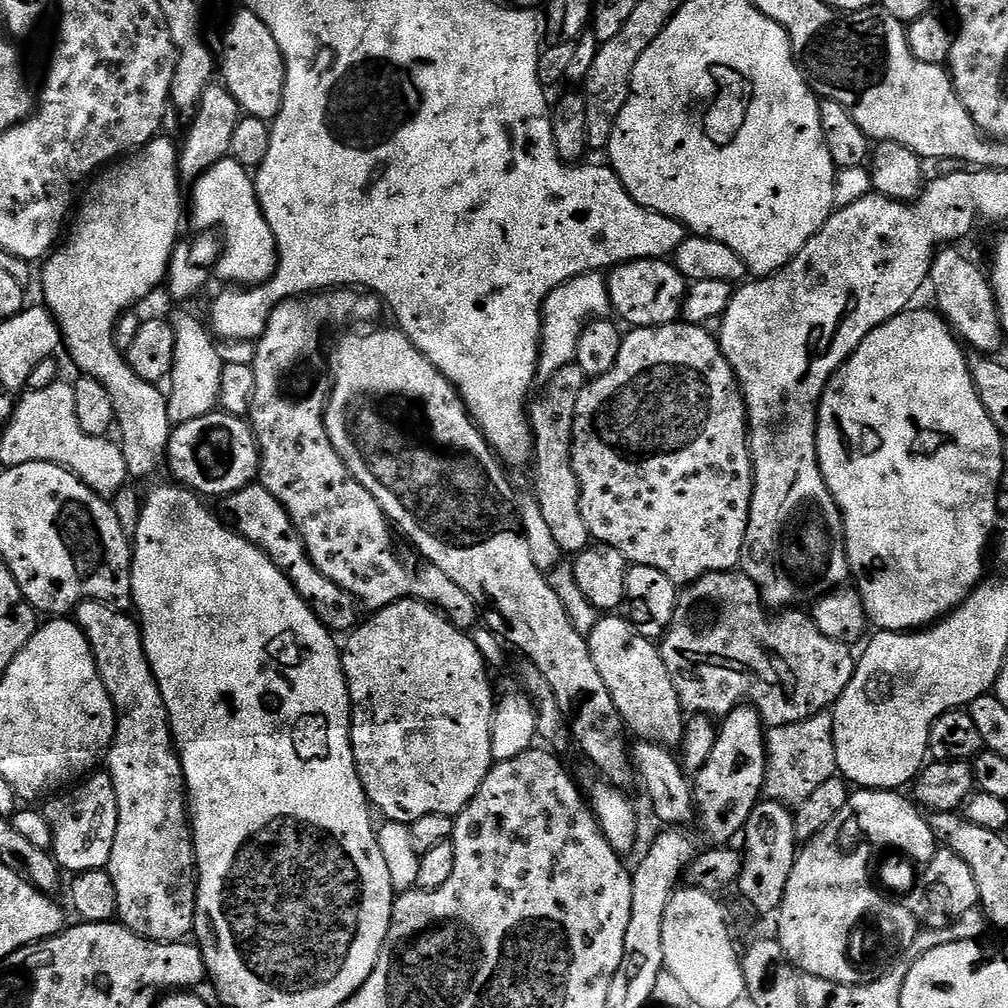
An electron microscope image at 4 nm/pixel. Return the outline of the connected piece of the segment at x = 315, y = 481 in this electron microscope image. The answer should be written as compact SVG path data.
M328 290L323 294L312 294L307 298L293 298L291 300L283 300L281 304L277 304L276 309L268 315L268 325L266 330L255 341L256 357L250 360L252 369L254 370L254 398L252 399L252 410L250 413L250 423L252 431L256 433L256 444L260 448L260 474L259 483L264 485L266 490L270 490L270 494L274 494L274 498L278 498L278 502L282 502L282 506L286 510L286 514L290 514L290 518L294 522L294 526L298 530L298 534L302 534L302 540L306 546L306 550L310 554L310 562L314 562L314 566L318 566L318 570L322 570L322 574L326 574L326 578L330 578L330 582L338 582L338 586L342 586L342 590L346 590L350 594L354 594L354 598L360 601L365 609L379 610L390 606L391 604L399 604L401 602L419 602L422 604L431 604L433 609L439 610L446 617L449 625L454 628L463 628L472 630L476 620L478 624L478 605L474 602L474 598L470 598L470 594L466 594L466 590L462 590L462 586L454 586L454 582L450 582L447 574L442 574L442 570L438 570L438 566L427 562L421 563L421 568L411 568L408 564L400 561L400 556L396 553L396 548L392 545L393 525L390 523L388 515L382 510L382 506L378 506L378 502L374 498L374 494L370 494L370 490L366 490L366 486L362 486L350 474L350 470L346 466L346 462L342 462L340 455L334 450L334 446L330 442L330 438L324 429L324 410L326 407L325 397L316 393L316 380L312 377L312 372L308 369L308 363L312 360L312 355L320 348L320 331L327 324L352 324L348 326L364 326L367 320L376 320L380 316L380 308L382 309L382 301L374 292L367 290Z

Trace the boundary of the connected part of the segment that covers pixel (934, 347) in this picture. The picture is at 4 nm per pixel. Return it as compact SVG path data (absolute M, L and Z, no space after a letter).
M924 308L918 309L917 312L912 311L913 310L905 310L890 322L886 322L882 326L878 326L874 329L873 332L860 343L858 350L854 350L852 357L832 375L832 380L826 386L824 396L820 400L820 420L816 423L816 441L818 442L820 469L826 478L826 484L830 490L830 494L836 499L836 505L839 506L840 513L844 515L844 537L846 538L846 550L848 551L848 570L851 579L854 581L855 591L859 592L861 598L864 600L864 608L868 611L869 621L871 621L877 629L885 632L911 632L935 624L937 620L947 616L949 612L953 612L953 610L985 579L984 555L988 552L988 543L990 543L991 540L993 543L994 537L998 532L998 523L996 524L996 495L1000 492L1000 479L1004 476L1004 444L1006 444L1006 440L1005 437L1000 435L998 426L994 426L994 422L990 418L986 406L982 406L982 398L978 394L976 383L972 381L972 369L970 367L969 357L967 355L964 357L964 350L966 351L965 345L961 343L956 332L953 331L952 326L944 319L939 311L932 310L932 312L927 312Z

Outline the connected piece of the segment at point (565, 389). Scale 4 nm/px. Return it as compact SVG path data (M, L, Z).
M576 363L562 366L558 374L543 381L540 393L535 393L530 404L530 423L532 425L532 460L536 464L536 505L546 518L546 527L558 542L565 554L585 552L593 543L586 518L582 514L578 474L574 474L572 461L572 431L578 410L578 398L582 394L586 377L582 366Z

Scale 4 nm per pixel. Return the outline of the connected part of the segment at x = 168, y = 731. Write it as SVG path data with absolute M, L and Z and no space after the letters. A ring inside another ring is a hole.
M84 600L74 610L74 623L92 643L92 653L100 665L100 676L116 707L116 737L106 757L106 771L118 794L118 834L114 834L114 850L106 871L117 891L117 913L122 923L148 940L180 942L196 926L196 845L192 842L192 826L188 793L180 754L172 739L172 724L162 698L162 690L152 673L152 664L144 649L144 634L127 611L102 600Z

